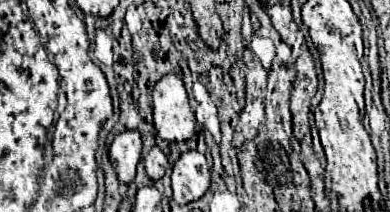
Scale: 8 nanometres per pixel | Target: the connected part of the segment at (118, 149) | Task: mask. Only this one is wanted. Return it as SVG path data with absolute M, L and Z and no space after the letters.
M137 129L121 131L109 147L109 159L117 171L119 181L125 185L131 183L135 177L135 167L141 159L141 135L139 135L139 131Z

